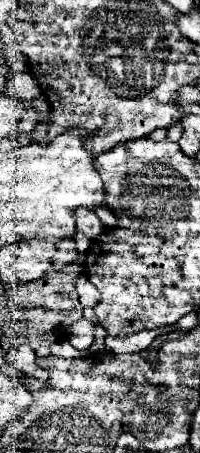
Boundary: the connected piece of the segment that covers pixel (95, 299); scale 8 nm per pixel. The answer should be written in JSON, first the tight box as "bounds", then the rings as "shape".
{"bounds":[76,276,100,308],"shape":[[[86,276],[78,278],[76,288],[78,288],[78,300],[84,308],[94,308],[100,302],[100,292],[86,280]]]}

